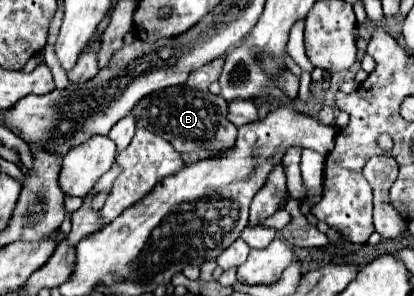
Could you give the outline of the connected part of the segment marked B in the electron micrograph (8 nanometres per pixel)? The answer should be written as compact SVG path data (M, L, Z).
M186 84L170 86L144 96L132 108L132 116L136 118L138 128L146 128L168 140L186 164L216 156L228 150L236 140L236 126L226 118L226 100L208 90L192 90Z

